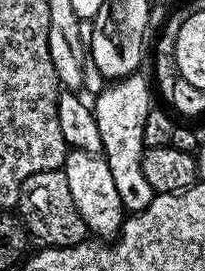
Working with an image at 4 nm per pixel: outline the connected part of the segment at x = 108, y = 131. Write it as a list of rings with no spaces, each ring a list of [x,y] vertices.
[[[133,73],[125,79],[109,82],[94,99],[98,133],[102,133],[102,157],[110,165],[118,197],[122,197],[122,205],[128,213],[146,209],[146,205],[150,205],[152,198],[157,195],[150,181],[146,181],[146,173],[142,173],[145,148],[142,129],[146,125],[146,113],[150,110],[148,83],[142,76],[143,74]]]

